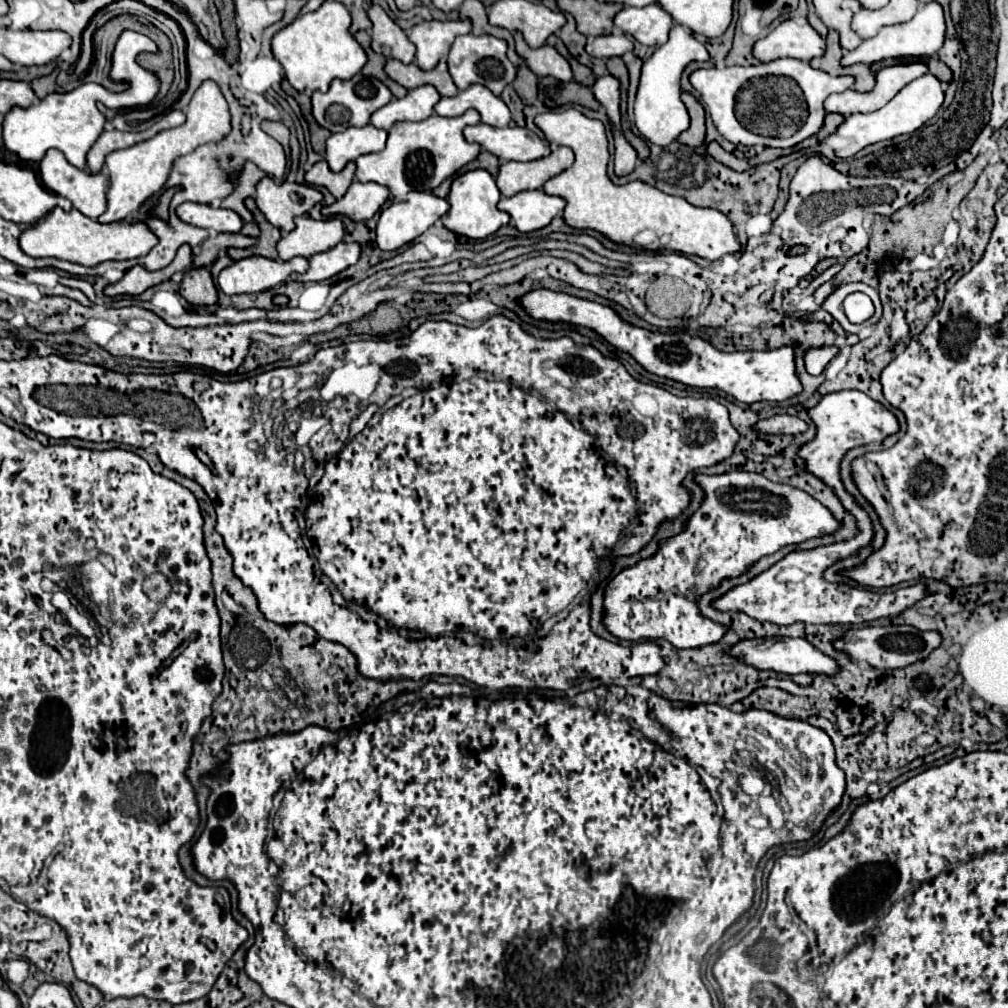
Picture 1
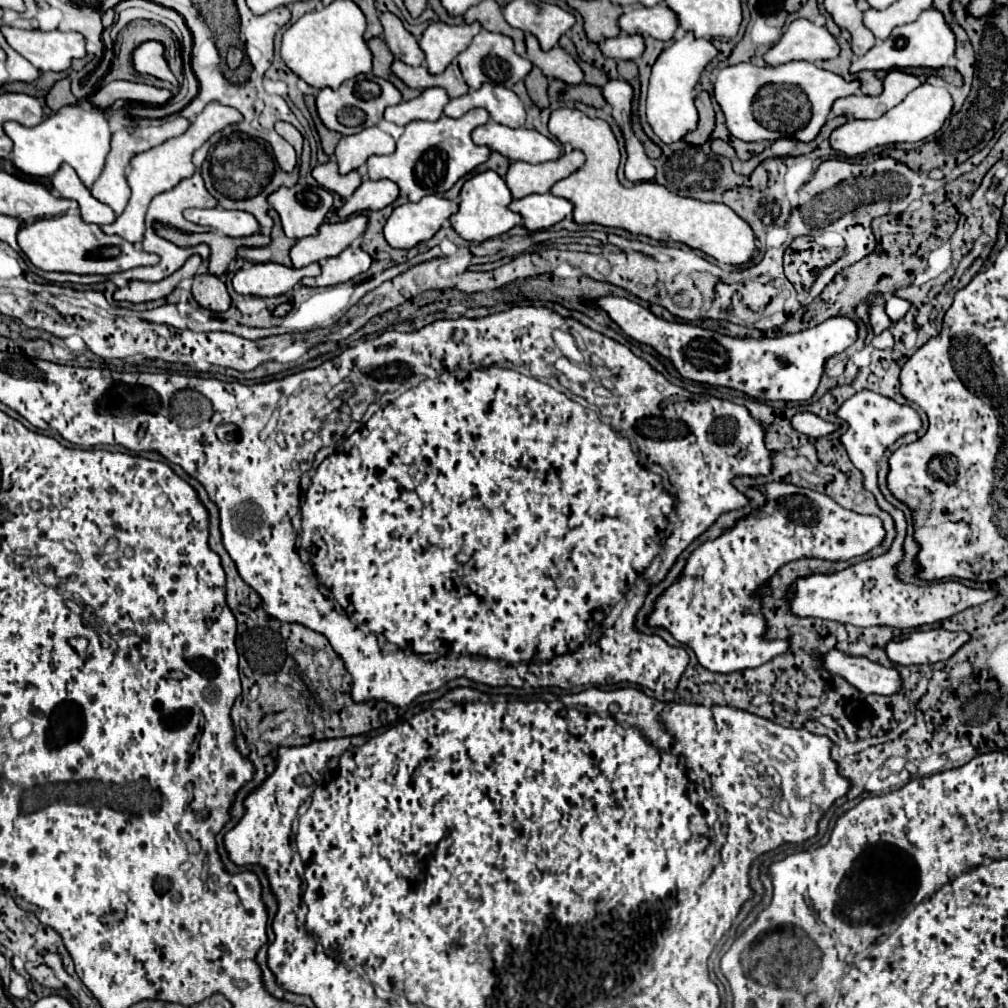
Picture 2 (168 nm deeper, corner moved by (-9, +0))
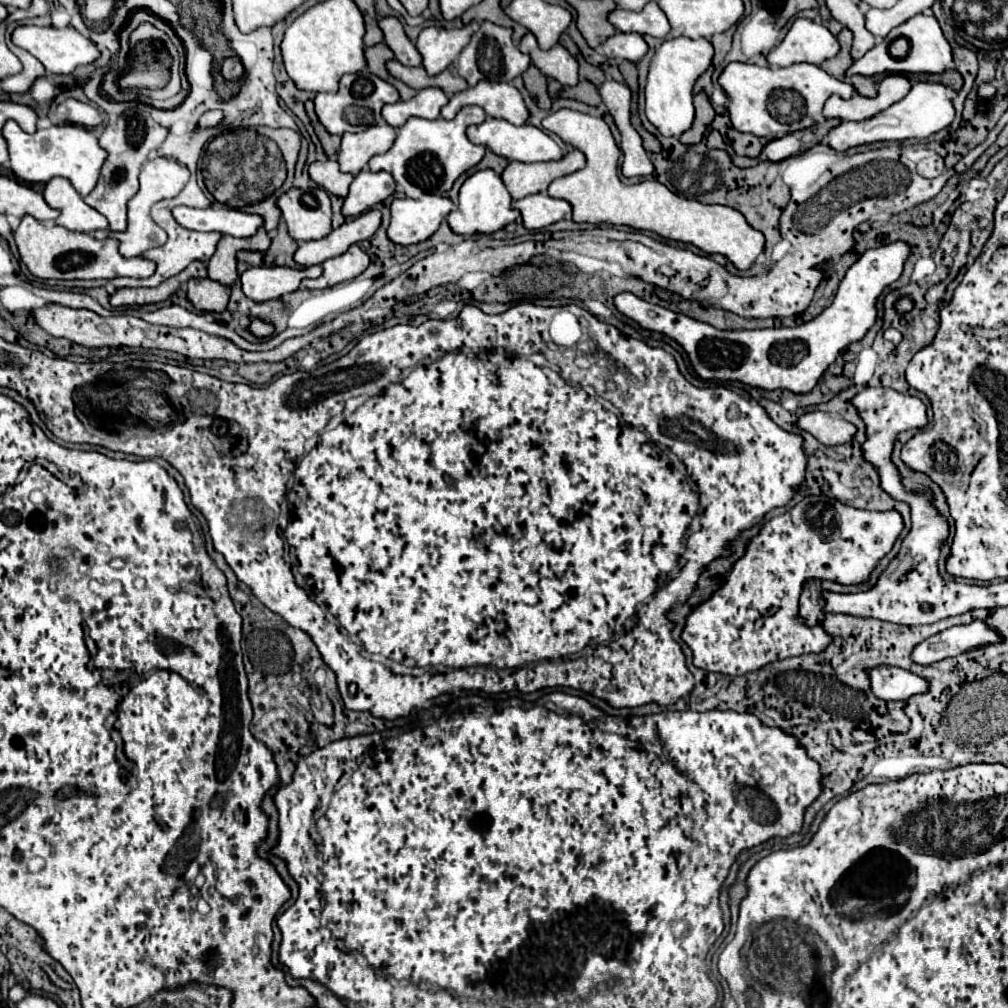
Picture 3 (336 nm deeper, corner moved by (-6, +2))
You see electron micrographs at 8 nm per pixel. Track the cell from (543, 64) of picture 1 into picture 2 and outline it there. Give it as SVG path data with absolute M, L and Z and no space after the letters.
M526 33L526 59L530 59L532 65L536 65L550 79L560 79L568 85L582 83L584 75L578 63L560 45L550 51L542 51L532 33Z

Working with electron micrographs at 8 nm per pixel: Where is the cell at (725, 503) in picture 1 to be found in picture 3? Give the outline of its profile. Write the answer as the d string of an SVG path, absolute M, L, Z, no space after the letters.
M823 495L803 497L787 513L769 519L761 527L759 535L747 543L745 555L733 563L733 569L723 579L723 583L719 583L719 587L703 603L695 605L685 617L681 639L693 651L693 665L723 675L745 675L779 659L805 653L821 653L831 643L831 637L821 627L805 627L803 619L797 617L797 601L803 581L811 577L833 579L843 585L865 581L877 561L891 551L901 531L903 519L897 511L881 513L855 509Z

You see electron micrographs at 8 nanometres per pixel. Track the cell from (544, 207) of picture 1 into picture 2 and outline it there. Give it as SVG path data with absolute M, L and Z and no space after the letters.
M552 193L544 195L528 195L524 199L514 199L510 209L520 213L524 219L524 227L528 231L542 231L550 229L552 225L560 223L568 215L572 215L572 203L568 199L556 197Z

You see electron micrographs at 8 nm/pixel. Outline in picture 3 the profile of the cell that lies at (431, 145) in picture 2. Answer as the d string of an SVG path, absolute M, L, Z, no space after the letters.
M477 105L463 107L457 113L457 117L451 121L447 121L443 117L433 119L433 121L413 117L403 127L399 127L399 135L387 153L371 157L369 169L373 173L377 173L377 171L391 173L393 179L397 181L397 185L403 189L403 193L411 199L413 199L413 185L419 187L423 193L443 195L451 189L451 185L455 183L455 179L461 173L475 167L483 159L485 147L473 145L465 135L465 129L469 125L483 123L483 121L485 121L485 111Z

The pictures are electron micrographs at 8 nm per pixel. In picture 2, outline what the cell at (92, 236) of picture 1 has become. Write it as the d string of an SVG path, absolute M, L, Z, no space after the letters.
M80 215L38 219L18 231L18 245L34 267L42 271L60 271L76 275L110 275L134 267L156 265L160 261L160 257L144 253L144 249L140 249L138 245L132 245L118 235L106 235L98 225L84 223Z

